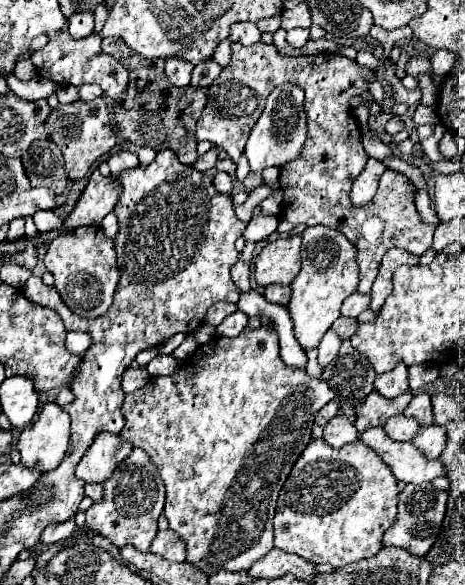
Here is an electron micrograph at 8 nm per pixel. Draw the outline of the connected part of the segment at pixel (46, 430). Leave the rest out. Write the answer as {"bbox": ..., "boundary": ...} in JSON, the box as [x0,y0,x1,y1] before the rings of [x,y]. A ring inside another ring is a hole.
{"bbox":[18,404,70,472],"boundary":[[[46,404],[40,414],[22,430],[18,438],[18,450],[26,468],[38,468],[40,472],[54,470],[70,442],[70,418],[58,404]]]}

